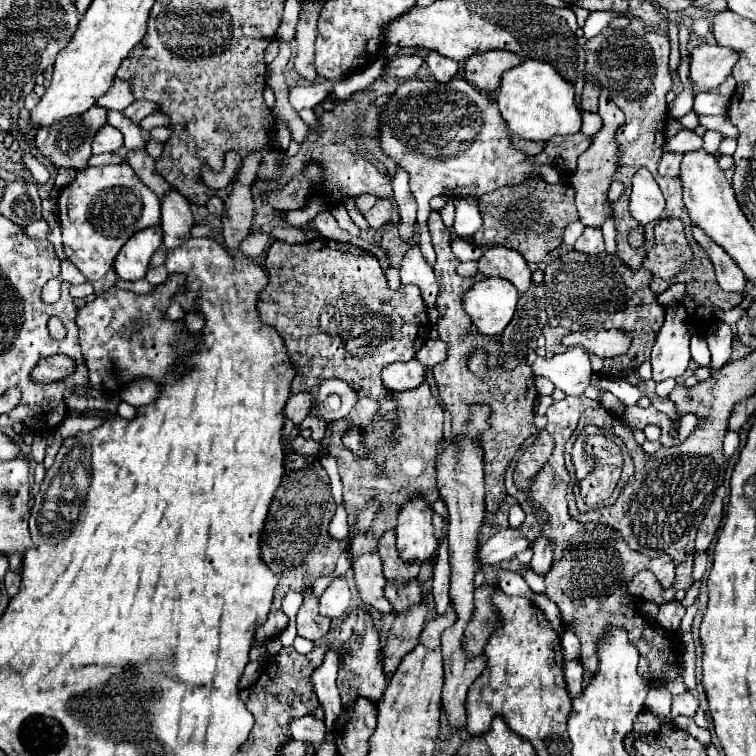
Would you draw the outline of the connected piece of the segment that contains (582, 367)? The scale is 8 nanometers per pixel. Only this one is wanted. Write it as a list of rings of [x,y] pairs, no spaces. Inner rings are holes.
[[[571,347],[565,353],[551,358],[538,356],[531,368],[535,376],[547,377],[567,395],[583,395],[593,373],[589,357],[581,347]]]

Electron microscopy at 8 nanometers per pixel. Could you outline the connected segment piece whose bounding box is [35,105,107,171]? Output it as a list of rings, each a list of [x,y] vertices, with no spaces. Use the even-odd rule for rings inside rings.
[[[93,107],[89,109],[89,113],[85,113],[83,117],[69,117],[69,121],[59,121],[57,125],[39,129],[35,135],[35,145],[37,145],[37,153],[47,159],[49,163],[53,163],[55,167],[65,167],[65,169],[75,169],[75,171],[83,171],[87,169],[87,161],[93,155],[91,153],[91,139],[97,133],[97,129],[101,125],[107,123],[105,119],[107,109],[103,107]]]

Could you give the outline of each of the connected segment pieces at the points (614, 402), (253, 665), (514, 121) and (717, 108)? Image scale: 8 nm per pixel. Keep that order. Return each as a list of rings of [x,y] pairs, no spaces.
[[[609,391],[601,393],[601,404],[607,411],[619,418],[624,415],[625,405]]]
[[[258,661],[249,662],[246,665],[244,673],[240,679],[240,689],[248,689],[249,687],[253,686],[259,678],[260,671],[261,665]]]
[[[527,59],[503,75],[497,105],[509,129],[527,141],[549,141],[553,135],[581,131],[581,113],[573,101],[575,89],[549,63]]]
[[[703,91],[695,95],[695,113],[701,115],[725,115],[729,109],[729,99],[717,91]]]

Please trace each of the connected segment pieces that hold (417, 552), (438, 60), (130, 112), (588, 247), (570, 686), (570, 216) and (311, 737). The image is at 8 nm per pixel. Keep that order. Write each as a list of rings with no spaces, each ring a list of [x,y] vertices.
[[[415,497],[401,509],[401,521],[397,523],[397,551],[405,563],[435,563],[437,539],[431,525],[431,505],[425,505],[421,497]]]
[[[431,51],[425,61],[427,61],[427,65],[429,65],[431,75],[433,75],[437,81],[441,81],[441,83],[453,79],[455,73],[457,73],[457,69],[459,69],[457,61],[449,59],[449,57],[443,57],[443,55],[437,53],[437,51]]]
[[[133,101],[133,103],[123,111],[123,115],[125,115],[127,119],[131,119],[133,123],[139,123],[145,115],[151,115],[151,113],[155,113],[151,101]]]
[[[585,229],[585,233],[577,239],[575,243],[577,253],[585,253],[589,257],[597,257],[603,253],[605,245],[603,245],[603,235],[599,233],[599,229]]]
[[[577,659],[565,661],[565,681],[567,681],[567,691],[569,699],[577,699],[583,693],[583,669]]]
[[[539,181],[537,183],[537,193],[517,193],[517,189],[499,189],[499,193],[485,193],[483,197],[479,197],[479,209],[483,215],[483,229],[479,233],[475,233],[475,245],[503,245],[509,249],[519,251],[525,261],[529,263],[541,263],[547,257],[547,249],[543,247],[545,237],[541,237],[537,233],[537,227],[547,227],[547,223],[553,223],[553,227],[565,227],[573,221],[577,221],[577,209],[575,209],[575,191],[571,187],[561,187],[561,185],[553,185],[549,187],[547,183]]]
[[[305,715],[301,719],[291,719],[289,721],[289,731],[291,731],[293,739],[305,741],[305,743],[315,743],[315,741],[323,739],[325,723],[321,719]]]

